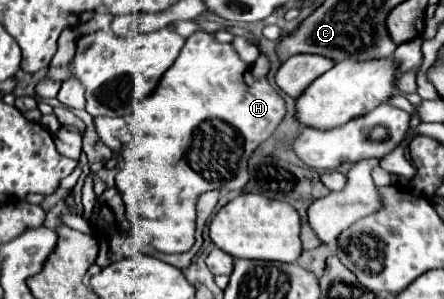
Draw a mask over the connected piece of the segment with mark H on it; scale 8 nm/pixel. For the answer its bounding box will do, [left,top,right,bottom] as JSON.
[94,32,286,254]

